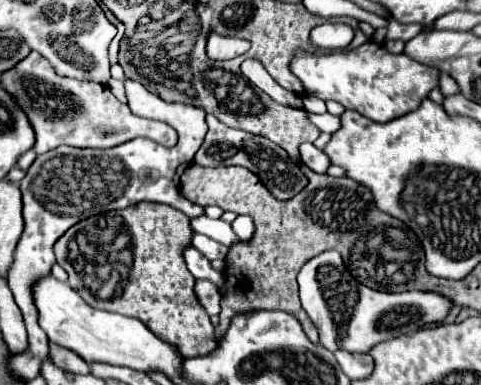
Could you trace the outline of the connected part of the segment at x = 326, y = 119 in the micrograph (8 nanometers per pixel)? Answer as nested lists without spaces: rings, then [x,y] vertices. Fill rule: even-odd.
[[[308,114],[308,118],[310,118],[310,122],[312,124],[316,124],[322,132],[326,132],[326,134],[332,134],[338,126],[340,126],[340,118],[336,118],[336,116],[332,116],[332,114],[316,114],[316,116],[312,116],[312,114]]]

